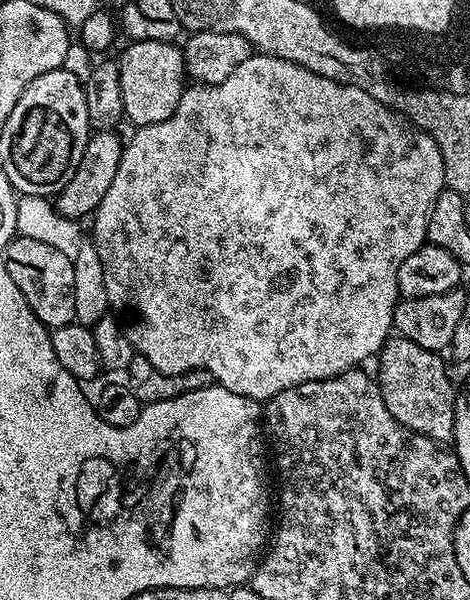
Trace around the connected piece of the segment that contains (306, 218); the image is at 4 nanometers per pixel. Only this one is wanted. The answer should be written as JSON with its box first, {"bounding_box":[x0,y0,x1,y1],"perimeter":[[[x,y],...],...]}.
{"bounding_box":[92,53,447,403],"perimeter":[[[258,53],[244,59],[244,63],[240,63],[240,67],[236,67],[236,71],[232,71],[232,75],[228,75],[228,79],[224,79],[224,83],[219,85],[194,83],[191,86],[191,89],[190,86],[183,88],[180,103],[171,117],[160,123],[143,125],[133,130],[134,138],[125,142],[120,167],[116,167],[116,176],[112,179],[112,187],[108,187],[108,192],[105,193],[100,207],[92,217],[92,222],[94,221],[92,241],[97,245],[101,262],[104,263],[104,279],[110,296],[114,299],[130,297],[131,303],[134,304],[134,326],[129,326],[128,336],[134,345],[135,354],[148,359],[148,363],[152,363],[152,367],[156,367],[156,371],[160,371],[164,375],[180,375],[193,369],[203,369],[211,373],[215,382],[224,386],[228,391],[232,391],[236,395],[244,395],[251,401],[259,403],[265,403],[280,391],[294,389],[306,381],[323,381],[336,376],[337,373],[344,373],[347,369],[361,366],[366,363],[362,361],[368,360],[370,356],[371,360],[382,352],[382,347],[386,344],[394,328],[394,308],[398,306],[400,300],[398,291],[400,263],[404,263],[404,259],[408,259],[408,255],[412,255],[412,251],[427,244],[426,228],[430,212],[438,196],[443,189],[447,188],[444,175],[444,155],[440,155],[440,147],[436,143],[436,139],[432,139],[421,129],[411,127],[395,110],[380,104],[372,95],[368,95],[368,91],[355,85],[341,85],[339,81],[324,79],[324,75],[316,75],[302,65],[292,63],[288,59],[270,57],[266,53]]]}

